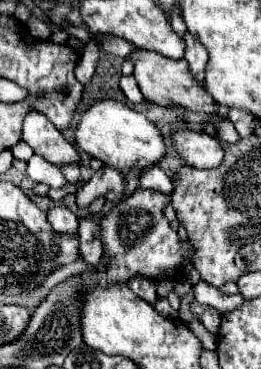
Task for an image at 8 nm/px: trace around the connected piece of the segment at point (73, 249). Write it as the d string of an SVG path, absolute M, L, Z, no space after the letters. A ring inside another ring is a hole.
M55 234L55 244L59 246L59 252L55 256L55 268L61 268L81 258L77 234Z

